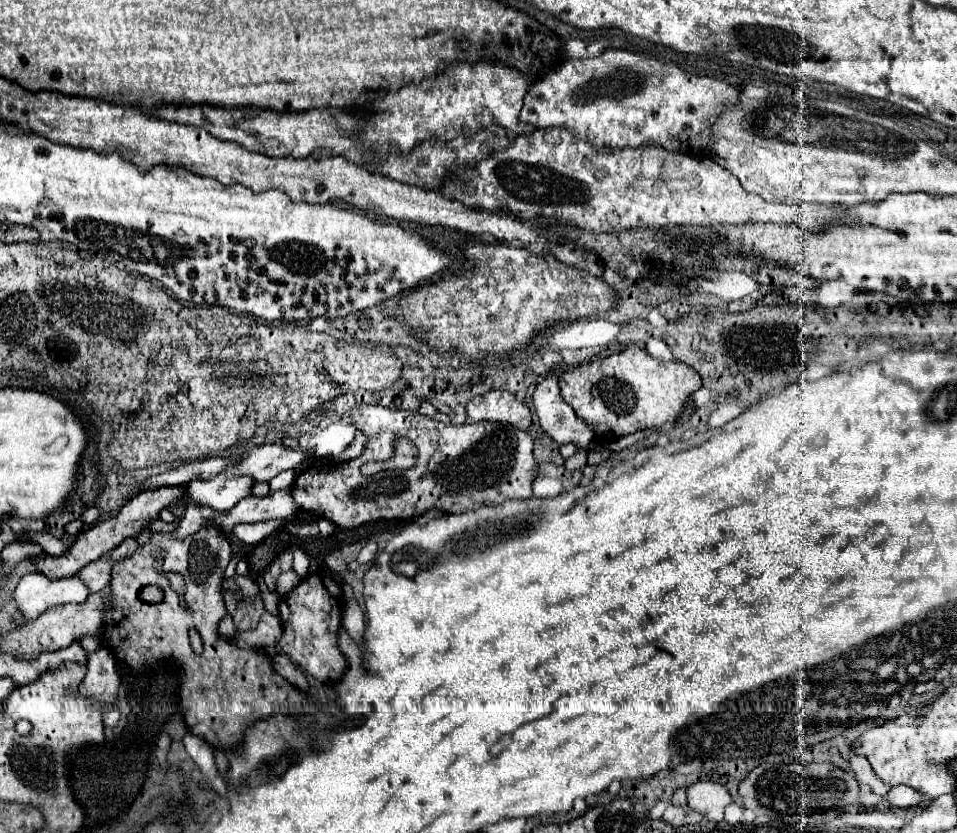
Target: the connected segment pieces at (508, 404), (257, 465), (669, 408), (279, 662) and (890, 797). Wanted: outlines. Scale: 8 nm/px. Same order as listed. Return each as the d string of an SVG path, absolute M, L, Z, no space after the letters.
M491 390L483 396L475 396L467 402L467 416L473 422L491 420L491 422L503 422L513 424L521 430L527 430L531 424L531 410L525 402L517 400L515 394L507 390Z
M263 444L245 454L241 462L233 466L229 472L235 472L239 476L249 474L259 482L271 480L283 470L299 468L311 452L315 452L315 448L305 444L299 444L299 448L285 448L281 444Z
M629 346L617 354L611 354L603 360L593 360L589 364L581 364L573 370L567 370L559 376L561 394L565 402L569 402L579 418L583 418L589 426L593 426L599 442L613 442L625 434L643 430L643 428L659 428L663 424L673 424L681 410L685 408L687 398L701 386L699 374L687 366L685 362L665 362L649 356L639 346Z
M279 654L273 658L273 664L275 664L275 670L287 678L293 686L297 686L301 692L307 692L309 690L309 684L307 684L307 676L289 660L289 656L285 654Z
M895 786L891 788L885 796L883 796L891 806L897 806L897 808L907 808L907 806L917 806L921 802L919 794L907 786Z

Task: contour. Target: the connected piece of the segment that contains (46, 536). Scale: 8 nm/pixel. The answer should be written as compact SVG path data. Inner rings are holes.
M25 530L25 534L29 536L29 540L37 542L45 550L45 554L49 554L49 556L63 556L71 548L69 544L51 536L49 532L29 532L29 530Z

